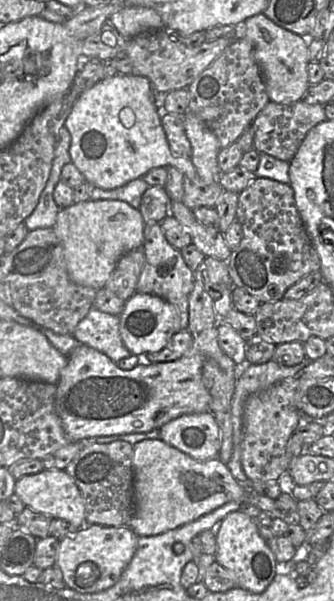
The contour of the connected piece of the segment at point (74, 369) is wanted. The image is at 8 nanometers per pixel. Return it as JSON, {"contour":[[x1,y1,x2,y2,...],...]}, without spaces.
{"contour":[[217,326,209,327,194,335,189,350,179,359,167,362,145,362,144,357,136,367,123,370,104,353,85,344,79,344,68,356,67,364,56,384,55,409,71,441,90,437,130,433,147,433,159,429,167,422,184,414,211,411,211,396,202,382,202,367,207,359,214,359,223,370,234,370,235,380,240,367,220,348]]}

